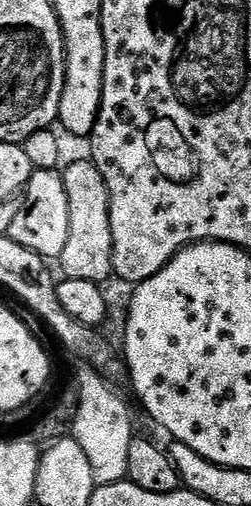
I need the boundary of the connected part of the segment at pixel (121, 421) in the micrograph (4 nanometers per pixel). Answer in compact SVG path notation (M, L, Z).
M82 368L78 374L78 411L72 436L84 448L88 464L92 464L92 476L98 486L121 482L128 472L128 444L136 436L130 423L130 410L126 402L105 382L103 375L93 368Z

